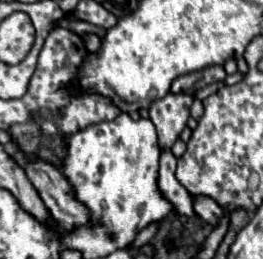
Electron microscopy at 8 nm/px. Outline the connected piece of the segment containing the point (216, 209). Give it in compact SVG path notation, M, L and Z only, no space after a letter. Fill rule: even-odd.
M198 197L198 201L194 201L194 211L196 211L196 215L200 215L202 221L206 221L206 223L210 223L214 227L224 217L222 207L216 201L210 201L208 197Z

